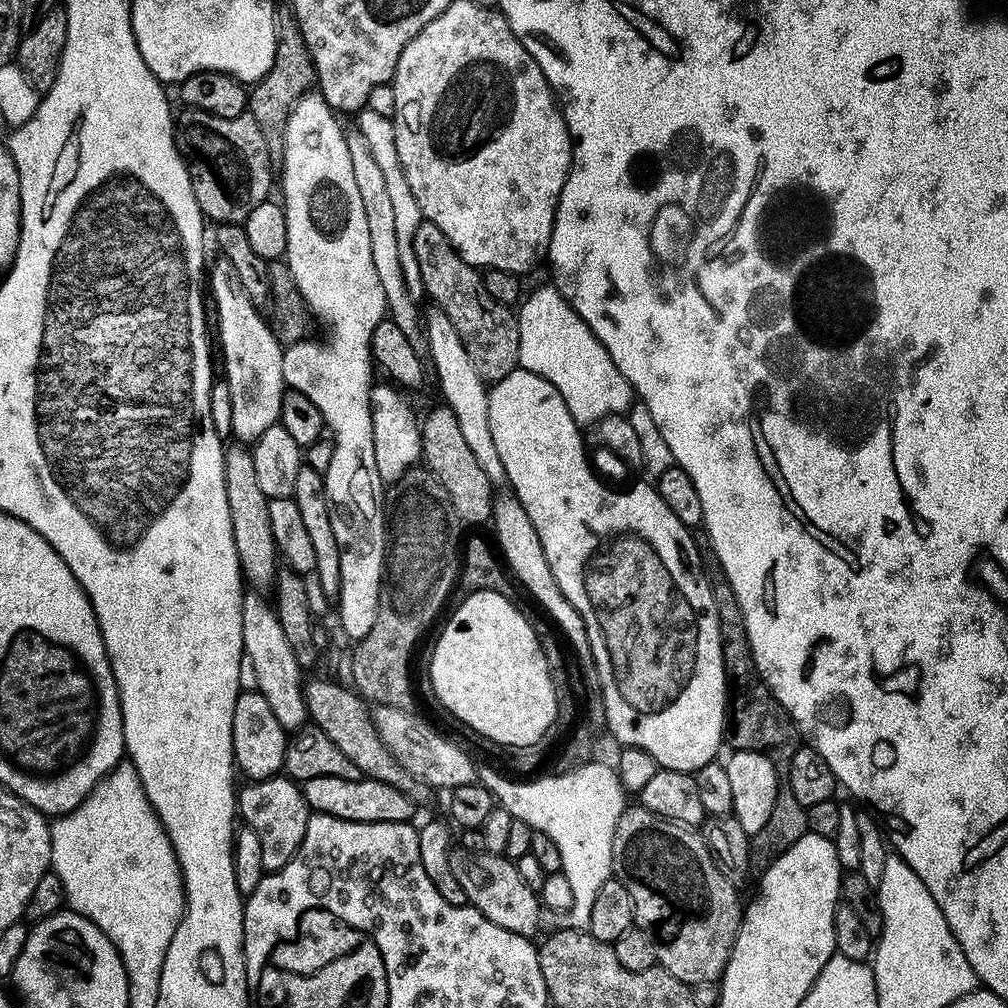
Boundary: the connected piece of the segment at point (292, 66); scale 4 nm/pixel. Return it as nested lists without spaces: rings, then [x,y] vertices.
[[[295,26],[281,27],[276,37],[276,57],[274,66],[263,78],[251,85],[248,94],[247,111],[256,119],[262,134],[268,143],[268,150],[273,154],[283,153],[284,127],[288,115],[301,96],[311,93],[317,83],[316,67],[310,58],[310,50],[302,38],[300,29]]]

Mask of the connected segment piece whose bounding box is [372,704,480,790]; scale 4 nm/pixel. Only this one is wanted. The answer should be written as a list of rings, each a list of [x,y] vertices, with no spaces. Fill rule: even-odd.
[[[377,705],[372,712],[377,735],[401,766],[415,778],[429,784],[433,789],[477,784],[480,772],[469,756],[456,744],[438,734],[429,724],[414,715],[413,711]]]

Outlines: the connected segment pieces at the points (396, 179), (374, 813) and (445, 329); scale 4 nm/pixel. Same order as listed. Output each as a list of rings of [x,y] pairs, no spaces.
[[[367,108],[361,109],[357,113],[357,131],[366,138],[367,145],[370,146],[371,154],[375,162],[380,167],[386,181],[386,190],[389,191],[390,202],[393,204],[394,232],[396,234],[396,247],[398,247],[398,262],[402,266],[403,280],[407,284],[407,292],[414,302],[425,297],[424,283],[421,282],[421,271],[418,270],[418,260],[414,258],[413,236],[414,230],[423,220],[423,212],[418,206],[417,199],[414,198],[413,191],[410,190],[409,183],[401,168],[401,160],[398,158],[397,143],[394,142],[393,124],[389,117],[377,114]]]
[[[310,778],[303,781],[304,797],[309,809],[313,813],[321,812],[334,818],[342,818],[350,822],[394,822],[403,824],[413,818],[412,810],[414,803],[411,798],[395,789],[394,786],[386,785],[382,781],[369,778],[359,780],[347,780],[346,778]]]
[[[432,310],[428,316],[428,356],[431,371],[432,368],[436,371],[436,380],[440,383],[441,394],[444,395],[443,403],[458,420],[462,438],[466,438],[466,446],[470,446],[478,466],[486,470],[488,481],[493,486],[500,486],[500,483],[503,485],[508,475],[502,466],[502,458],[498,458],[498,446],[494,446],[494,438],[490,434],[486,381],[480,376],[464,349],[463,340],[455,330],[454,322],[450,322],[449,316],[443,310]]]

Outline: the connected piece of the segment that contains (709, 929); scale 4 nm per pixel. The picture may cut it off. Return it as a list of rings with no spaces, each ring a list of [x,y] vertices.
[[[639,806],[625,807],[624,812],[618,818],[618,826],[614,830],[614,842],[612,843],[612,870],[615,879],[622,882],[622,886],[626,886],[626,890],[630,890],[630,898],[634,898],[634,921],[635,927],[646,930],[646,934],[650,934],[650,938],[656,944],[656,959],[659,967],[665,968],[670,974],[674,974],[674,978],[678,978],[684,984],[695,986],[702,982],[717,983],[720,975],[724,973],[726,962],[732,953],[734,946],[734,938],[740,929],[742,919],[742,903],[736,897],[737,885],[733,881],[727,880],[724,873],[720,871],[720,865],[712,859],[711,852],[704,842],[704,837],[699,831],[693,830],[691,827],[683,824],[676,824],[673,820],[662,818],[658,814],[654,814],[650,810]]]

